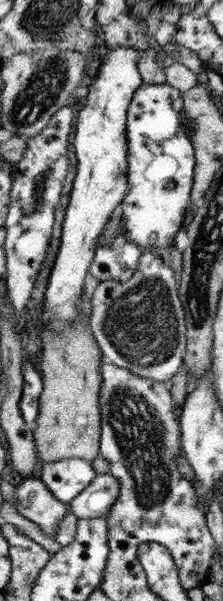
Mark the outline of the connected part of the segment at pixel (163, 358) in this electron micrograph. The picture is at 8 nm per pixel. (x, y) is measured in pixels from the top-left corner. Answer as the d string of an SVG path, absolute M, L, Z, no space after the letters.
M142 249L139 263L132 267L122 277L102 281L96 287L91 302L92 315L89 325L92 326L93 336L102 353L118 367L129 369L141 378L147 377L159 382L172 379L183 367L188 333L185 326L185 311L178 297L176 277L168 262L162 255L157 255L156 249Z

